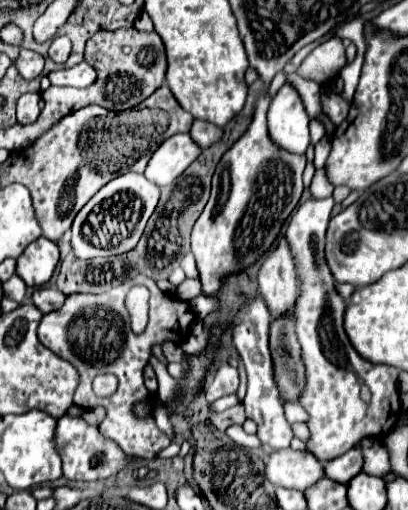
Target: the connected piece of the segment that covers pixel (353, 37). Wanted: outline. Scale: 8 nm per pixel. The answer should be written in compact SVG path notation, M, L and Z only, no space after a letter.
M358 17L358 19L346 23L344 27L338 29L338 37L346 37L356 45L356 49L360 53L360 59L364 59L364 51L366 51L366 45L364 45L364 23L366 21Z

